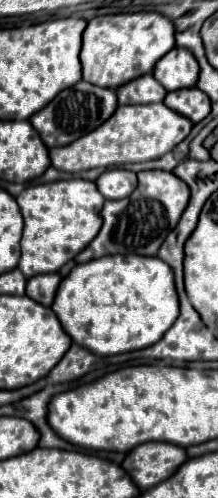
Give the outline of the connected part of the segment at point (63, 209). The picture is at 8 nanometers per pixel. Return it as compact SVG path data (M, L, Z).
M67 179L31 185L17 197L17 203L25 219L19 269L29 279L33 275L59 271L67 261L81 253L89 241L93 241L101 229L101 209L105 197L101 197L93 181Z

